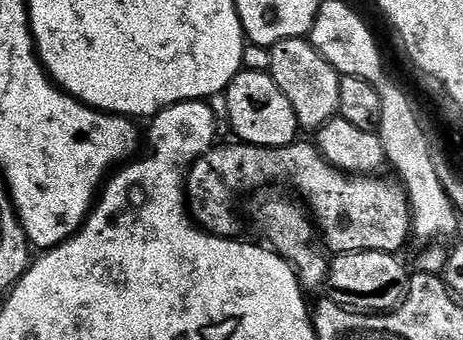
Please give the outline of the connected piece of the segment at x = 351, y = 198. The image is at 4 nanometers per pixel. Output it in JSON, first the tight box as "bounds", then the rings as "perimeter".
{"bounds":[185,141,412,254],"perimeter":[[[298,141],[286,147],[256,147],[250,143],[232,142],[226,147],[213,146],[205,155],[195,160],[192,167],[188,168],[185,201],[194,224],[201,230],[222,237],[236,236],[238,234],[236,231],[241,227],[240,221],[237,220],[237,198],[244,191],[253,193],[258,189],[268,188],[270,185],[281,185],[277,183],[290,183],[302,195],[300,198],[320,238],[321,235],[325,238],[324,246],[330,252],[351,254],[356,251],[382,251],[385,254],[394,254],[400,252],[400,247],[411,239],[412,209],[409,205],[408,193],[396,178],[377,179],[381,177],[376,174],[351,175],[348,171],[341,171],[337,167],[332,167],[312,142]]]}

